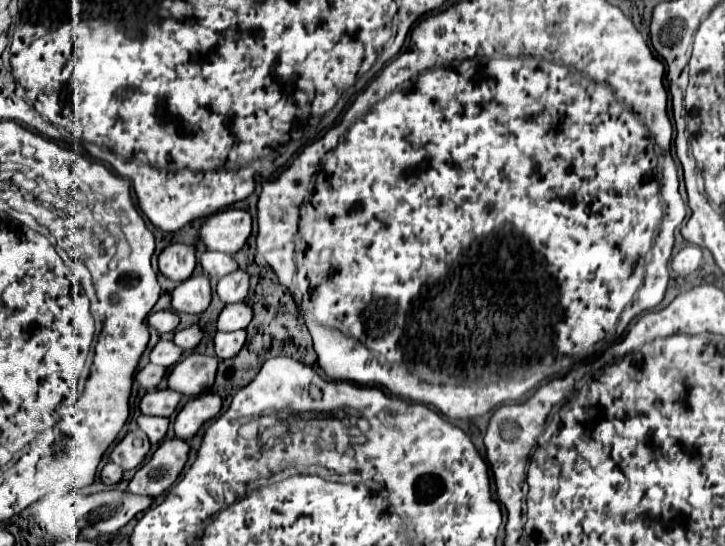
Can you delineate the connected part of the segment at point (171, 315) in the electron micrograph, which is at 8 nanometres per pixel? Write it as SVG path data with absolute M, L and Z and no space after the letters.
M162 310L162 312L152 312L148 316L148 326L156 328L160 334L168 334L168 332L174 332L176 326L178 326L178 314L176 312L170 312L170 310Z

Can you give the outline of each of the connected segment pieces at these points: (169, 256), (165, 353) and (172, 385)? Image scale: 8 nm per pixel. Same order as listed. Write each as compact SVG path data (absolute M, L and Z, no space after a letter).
M170 244L158 258L160 272L174 282L184 282L192 276L196 266L196 254L192 246L186 244Z
M160 340L150 352L150 362L170 368L180 360L180 356L182 356L182 350L172 340Z
M190 354L180 360L168 374L168 388L182 396L198 396L212 388L216 378L216 358L204 354Z

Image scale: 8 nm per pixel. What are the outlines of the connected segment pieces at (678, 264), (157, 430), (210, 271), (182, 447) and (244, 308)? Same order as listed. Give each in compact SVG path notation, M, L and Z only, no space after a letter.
M690 244L690 246L682 248L682 250L672 258L672 270L678 272L680 276L688 276L688 274L692 274L692 272L698 270L700 262L702 262L702 250L700 250L698 246Z
M138 416L138 426L142 432L146 432L148 440L152 444L158 444L164 440L166 430L168 430L168 418L158 418L158 416Z
M204 252L200 258L200 264L204 268L204 274L210 278L222 278L234 270L238 270L238 264L234 262L232 256L222 254L222 252Z
M172 438L164 440L160 448L152 454L152 458L134 474L134 478L128 484L130 494L150 496L156 498L164 490L168 490L178 474L182 472L186 460L188 460L188 444L184 440Z
M244 302L238 304L226 304L224 310L218 316L216 330L218 332L234 332L234 330L244 330L252 320L252 308Z

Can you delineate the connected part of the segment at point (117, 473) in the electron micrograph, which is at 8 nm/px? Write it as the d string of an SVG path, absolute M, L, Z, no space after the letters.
M108 462L108 464L102 468L102 472L100 472L100 480L102 480L106 486L118 484L120 478L122 478L122 468L118 468L118 466L112 464L112 462Z

